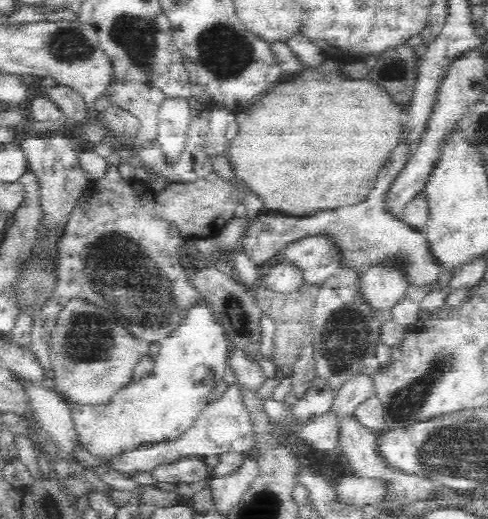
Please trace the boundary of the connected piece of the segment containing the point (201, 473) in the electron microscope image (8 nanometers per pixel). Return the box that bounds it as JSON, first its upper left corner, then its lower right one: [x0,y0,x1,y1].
[151,455,211,485]

